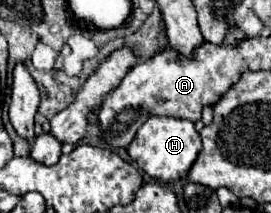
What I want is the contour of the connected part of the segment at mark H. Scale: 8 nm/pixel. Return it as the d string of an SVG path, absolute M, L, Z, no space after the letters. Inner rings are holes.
M150 117L138 129L134 141L128 145L128 155L132 161L136 161L136 165L146 175L172 185L188 175L192 163L200 153L200 147L202 147L202 141L192 121L174 119L174 117Z

